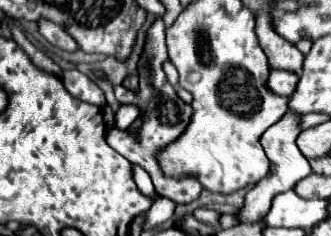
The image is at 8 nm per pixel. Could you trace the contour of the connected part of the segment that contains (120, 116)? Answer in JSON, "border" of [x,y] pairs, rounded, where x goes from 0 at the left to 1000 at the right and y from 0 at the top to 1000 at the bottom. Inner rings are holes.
{"border":[[[366,445],[347,479],[347,530],[353,547],[384,547],[420,487],[420,462],[408,445]]]}

